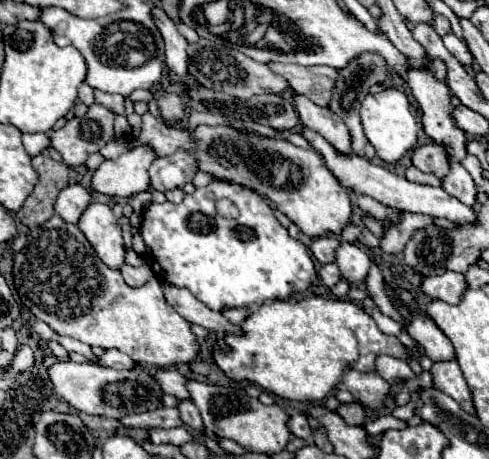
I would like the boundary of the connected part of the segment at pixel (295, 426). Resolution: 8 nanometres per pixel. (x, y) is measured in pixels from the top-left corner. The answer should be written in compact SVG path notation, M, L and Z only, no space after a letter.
M292 414L286 426L294 436L304 438L304 440L312 440L312 428L310 428L308 418L304 414Z

